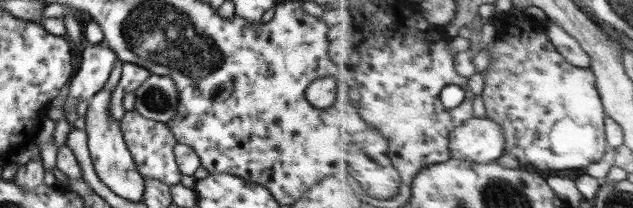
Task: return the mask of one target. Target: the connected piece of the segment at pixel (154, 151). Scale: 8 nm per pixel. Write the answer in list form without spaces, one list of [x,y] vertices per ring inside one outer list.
[[[135,109],[125,110],[118,123],[123,131],[125,142],[128,143],[132,159],[137,165],[137,170],[144,179],[154,178],[170,187],[180,183],[182,174],[174,157],[174,148],[178,142],[166,123],[145,118]]]

